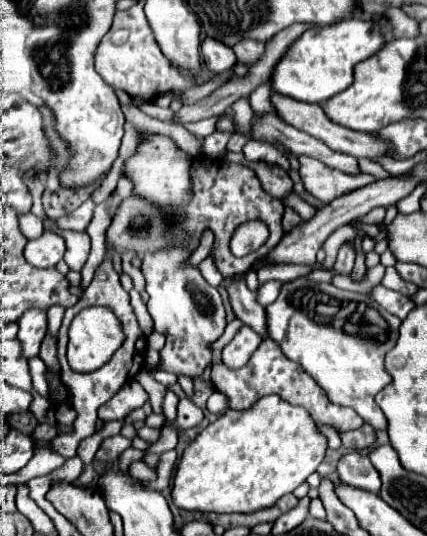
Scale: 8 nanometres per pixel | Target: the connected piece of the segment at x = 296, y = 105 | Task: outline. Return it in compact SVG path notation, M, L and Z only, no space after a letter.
M272 93L272 103L274 103L280 119L284 119L292 127L296 127L296 129L300 129L300 131L324 141L334 151L344 151L344 153L348 153L352 157L364 157L364 159L392 157L392 151L388 151L388 147L384 147L384 143L380 143L380 139L376 139L376 133L352 131L352 129L346 129L346 127L340 127L340 125L332 123L318 103L300 103L296 99L288 99L288 97L278 95L278 93Z

